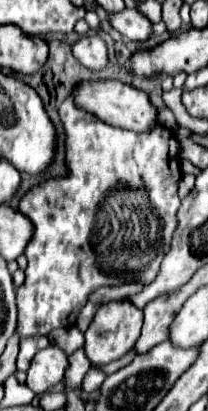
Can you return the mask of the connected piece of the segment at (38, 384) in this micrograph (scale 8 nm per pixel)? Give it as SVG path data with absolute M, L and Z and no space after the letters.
M50 345L34 355L28 367L26 385L36 393L46 393L50 387L64 379L66 353L58 345Z

